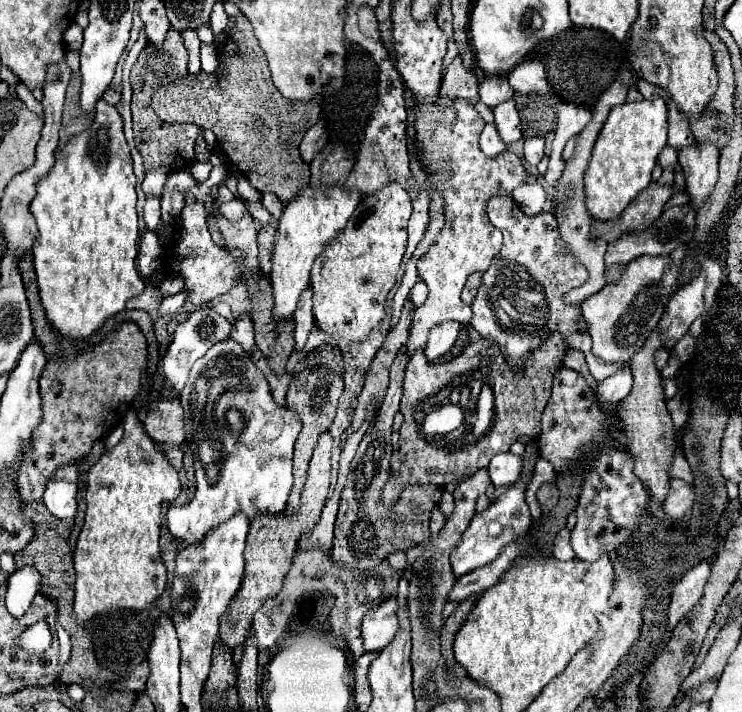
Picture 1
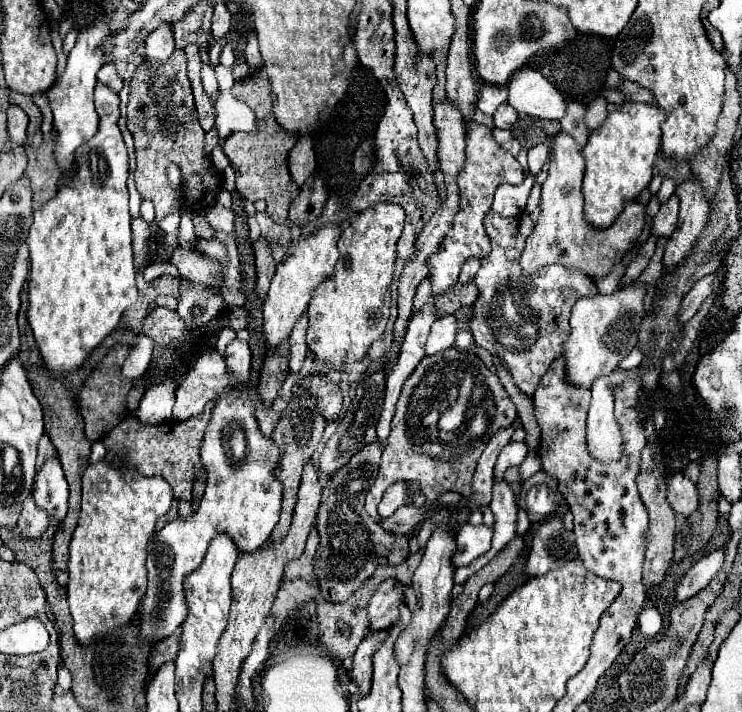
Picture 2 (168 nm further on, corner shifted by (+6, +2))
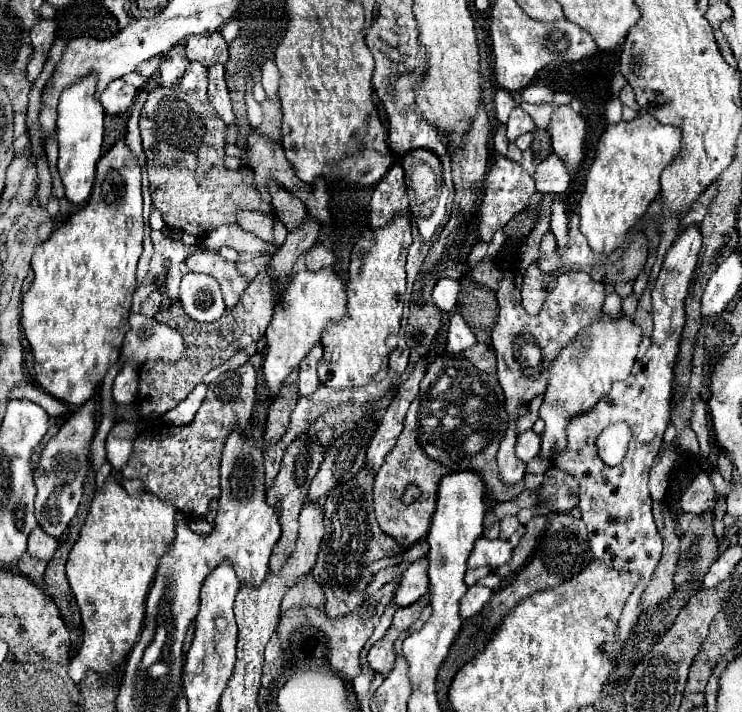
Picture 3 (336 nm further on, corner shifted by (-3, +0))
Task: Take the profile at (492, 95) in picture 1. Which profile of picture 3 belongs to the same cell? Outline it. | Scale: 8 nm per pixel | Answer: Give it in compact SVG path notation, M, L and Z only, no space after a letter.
M499 89L499 91L495 93L495 113L497 113L497 119L499 119L501 123L507 123L507 117L509 117L509 113L511 113L511 109L513 109L515 105L517 105L517 103L515 103L515 99L513 99L513 95L511 95L509 91Z

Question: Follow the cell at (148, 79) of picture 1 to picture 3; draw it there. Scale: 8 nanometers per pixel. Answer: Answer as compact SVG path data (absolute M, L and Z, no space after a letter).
M191 61L187 65L187 71L183 73L183 79L179 79L175 87L161 87L161 85L155 87L143 105L139 129L143 137L143 149L147 155L153 207L163 213L163 221L169 227L197 235L201 239L201 235L207 235L225 223L235 223L235 215L241 209L263 211L275 217L269 203L263 203L261 195L257 193L253 185L253 173L235 173L225 169L223 147L225 147L227 125L223 125L223 121L213 111L207 99L207 67L205 65Z

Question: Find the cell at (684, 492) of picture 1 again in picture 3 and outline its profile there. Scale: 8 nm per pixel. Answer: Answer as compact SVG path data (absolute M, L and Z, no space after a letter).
M707 473L695 475L695 479L681 493L679 503L685 513L693 513L693 515L701 515L715 507L715 489Z

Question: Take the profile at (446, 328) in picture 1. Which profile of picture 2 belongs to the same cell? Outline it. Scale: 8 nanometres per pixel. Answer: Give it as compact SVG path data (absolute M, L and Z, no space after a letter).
M446 315L432 323L432 331L426 343L426 355L436 355L454 345L454 315Z

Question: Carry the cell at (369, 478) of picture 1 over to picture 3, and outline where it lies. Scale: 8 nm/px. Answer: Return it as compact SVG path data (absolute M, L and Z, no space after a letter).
M359 471L355 479L349 479L347 483L335 487L335 491L329 491L325 501L325 537L321 541L313 575L323 587L325 613L329 617L347 615L365 601L367 585L373 579L373 573L369 571L369 565L373 561L397 557L405 553L405 547L395 543L395 539L385 535L377 525L373 499L371 499L373 483L375 483L375 475L367 475L367 471Z

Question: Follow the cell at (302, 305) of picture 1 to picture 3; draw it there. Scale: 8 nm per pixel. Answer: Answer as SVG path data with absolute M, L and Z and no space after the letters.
M321 345L313 347L309 351L309 355L303 359L301 369L299 369L299 395L311 395L315 393L317 385L319 385L319 377L317 377L317 361L321 359L323 351Z

